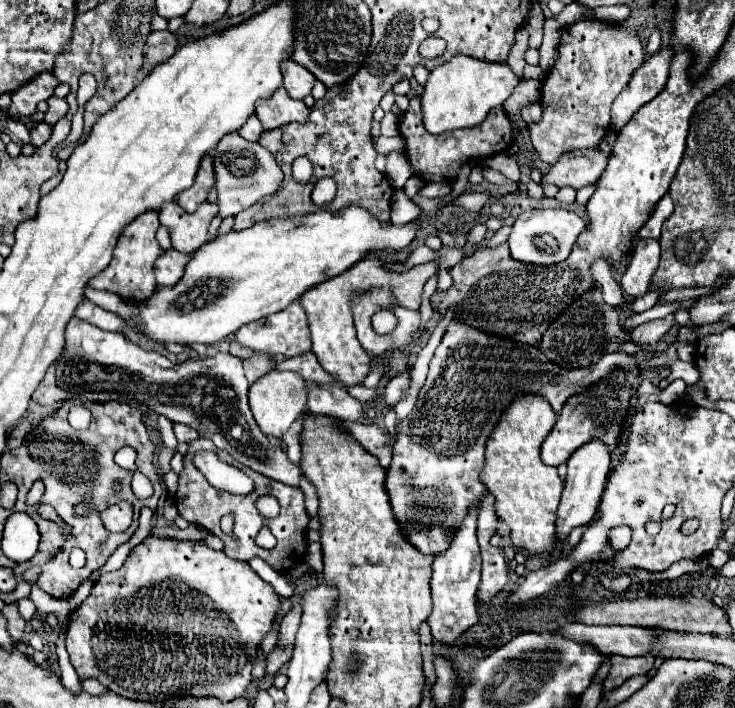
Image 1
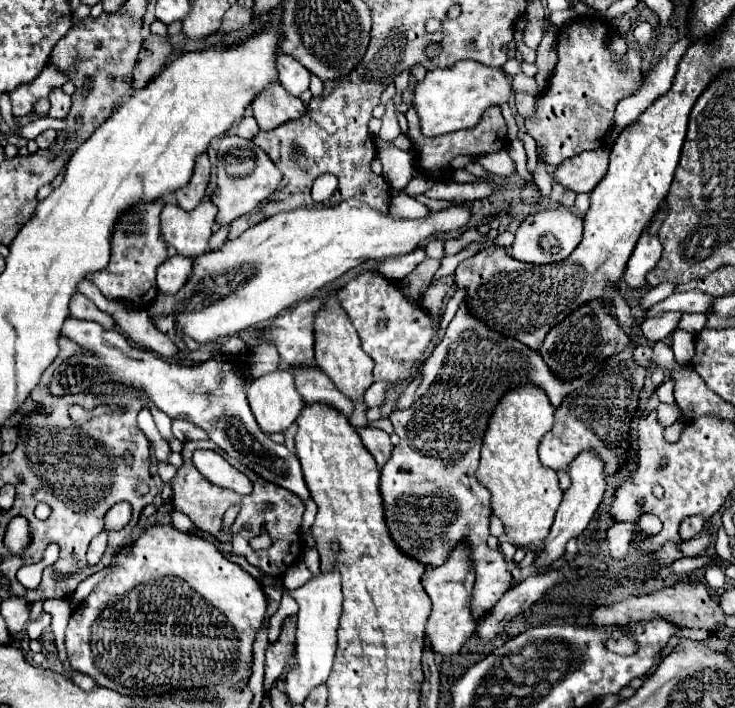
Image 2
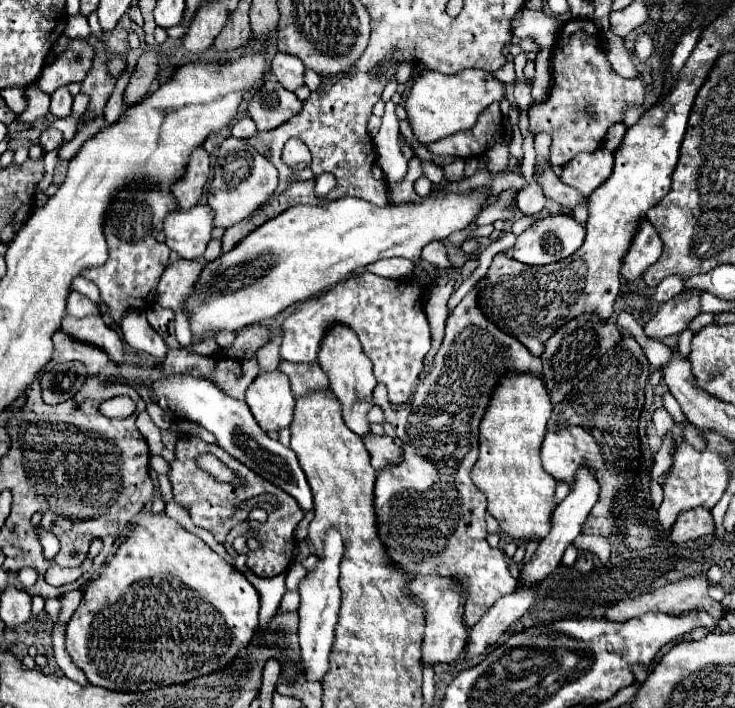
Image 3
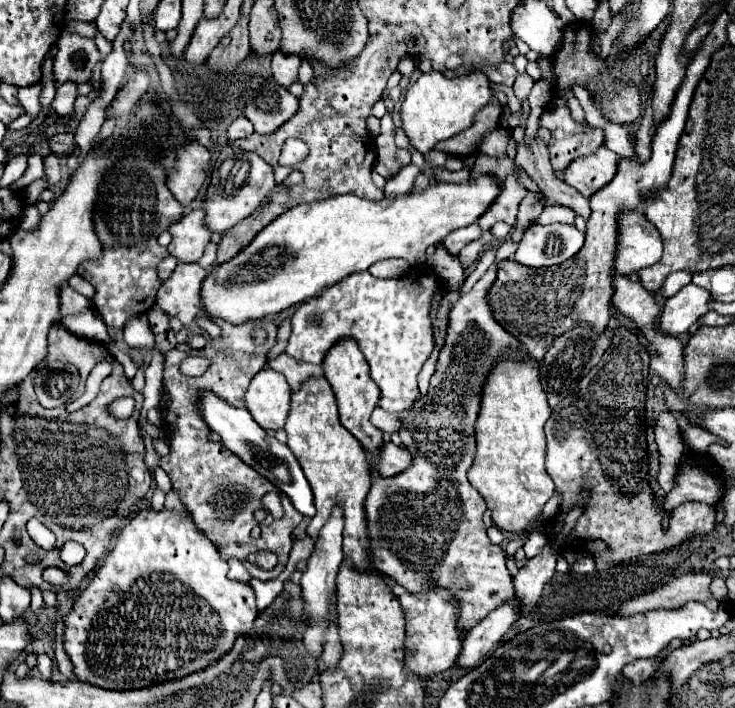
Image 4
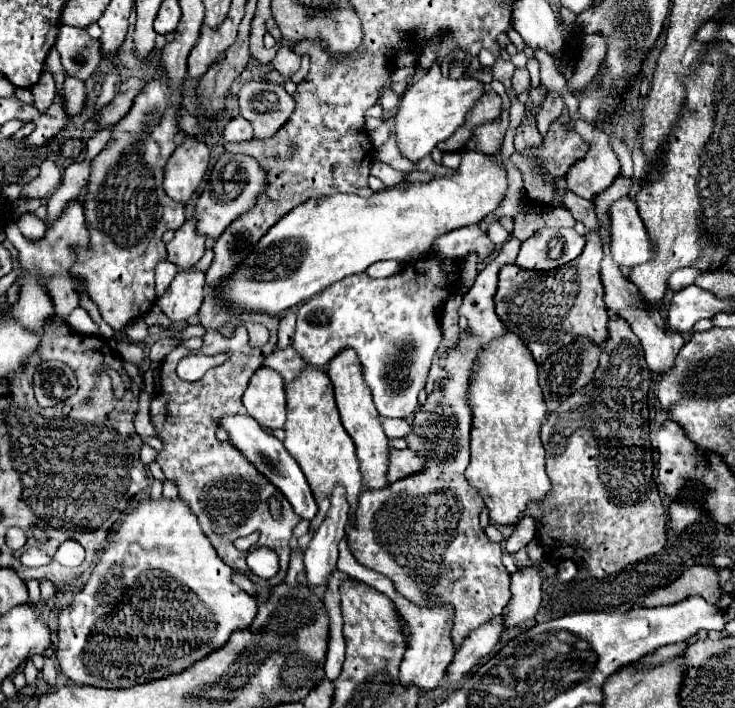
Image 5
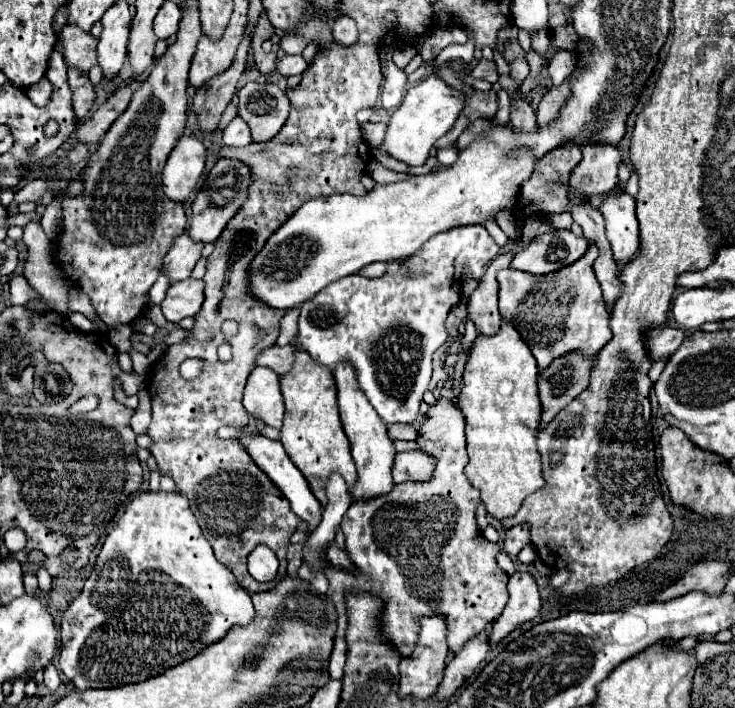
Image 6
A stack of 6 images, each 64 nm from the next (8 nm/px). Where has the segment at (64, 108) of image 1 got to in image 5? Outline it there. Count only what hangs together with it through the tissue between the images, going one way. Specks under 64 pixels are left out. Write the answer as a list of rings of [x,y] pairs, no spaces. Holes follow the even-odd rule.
[[[68,76],[66,82],[64,82],[64,106],[66,106],[66,112],[70,116],[76,116],[84,110],[84,104],[86,104],[86,84],[84,80],[76,78],[76,76]]]

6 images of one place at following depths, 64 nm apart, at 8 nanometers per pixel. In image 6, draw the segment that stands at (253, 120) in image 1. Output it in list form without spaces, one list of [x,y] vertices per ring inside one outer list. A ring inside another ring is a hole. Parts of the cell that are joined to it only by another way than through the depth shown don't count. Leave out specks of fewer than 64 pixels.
[[[238,116],[230,122],[230,126],[224,130],[224,144],[226,146],[248,146],[252,142],[250,128],[244,124],[244,120],[238,120]]]

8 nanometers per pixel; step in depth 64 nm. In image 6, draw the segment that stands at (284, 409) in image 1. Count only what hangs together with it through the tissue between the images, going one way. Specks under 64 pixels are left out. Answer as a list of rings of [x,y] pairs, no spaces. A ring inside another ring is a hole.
[[[262,366],[252,368],[244,390],[244,408],[266,426],[280,428],[284,418],[284,402],[276,372]]]

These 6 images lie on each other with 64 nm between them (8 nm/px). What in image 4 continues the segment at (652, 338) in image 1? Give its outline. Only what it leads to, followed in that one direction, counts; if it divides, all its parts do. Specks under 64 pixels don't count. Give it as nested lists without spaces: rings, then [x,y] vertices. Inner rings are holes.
[[[688,284],[678,294],[668,298],[658,318],[658,328],[664,334],[672,334],[672,336],[684,334],[698,318],[710,312],[710,302],[712,296],[708,290]]]

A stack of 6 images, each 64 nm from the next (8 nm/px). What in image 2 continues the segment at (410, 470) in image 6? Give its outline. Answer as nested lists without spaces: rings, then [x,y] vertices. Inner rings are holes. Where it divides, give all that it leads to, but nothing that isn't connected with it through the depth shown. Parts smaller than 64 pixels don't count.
[[[370,426],[368,428],[360,428],[358,434],[360,434],[364,446],[374,456],[378,468],[382,468],[388,462],[388,458],[392,456],[392,448],[394,446],[390,442],[390,436],[386,432],[382,432],[380,428],[370,428]]]

